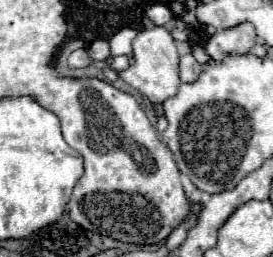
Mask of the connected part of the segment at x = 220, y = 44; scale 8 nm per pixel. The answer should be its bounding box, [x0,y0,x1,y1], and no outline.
[203,23,255,59]

